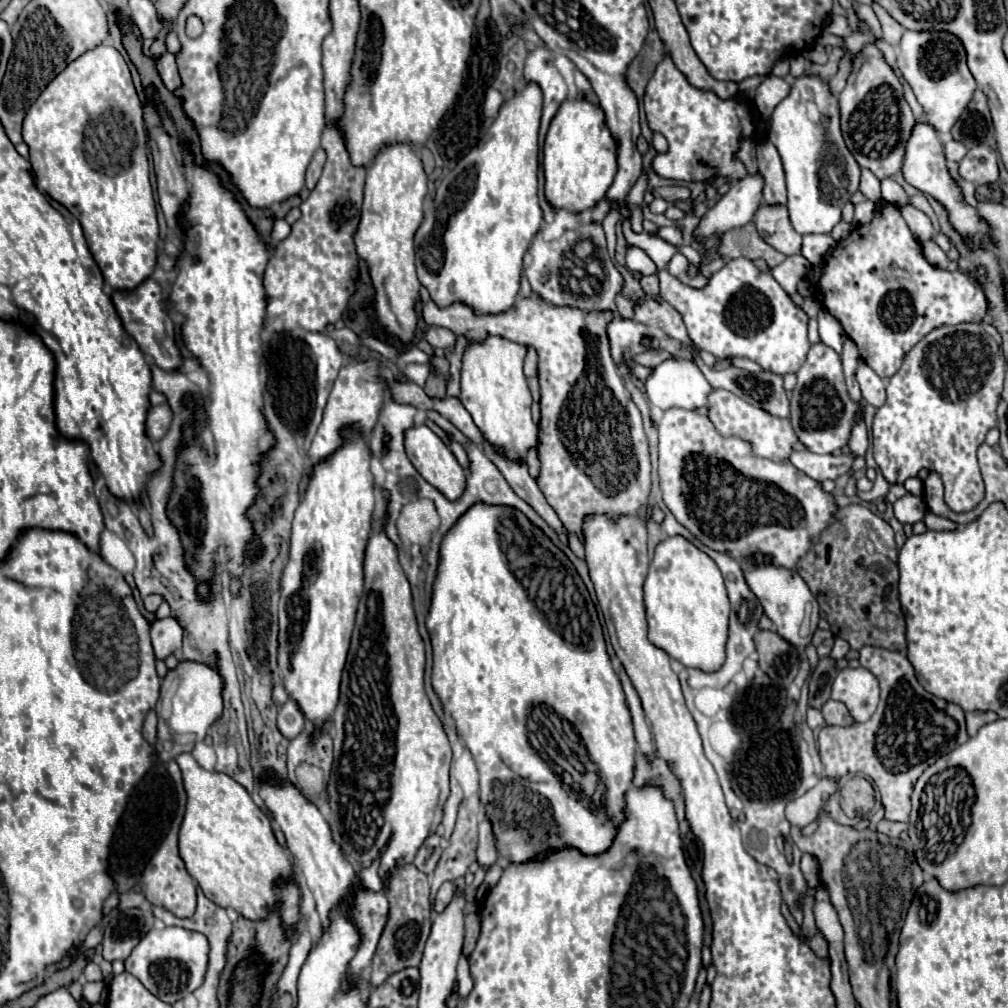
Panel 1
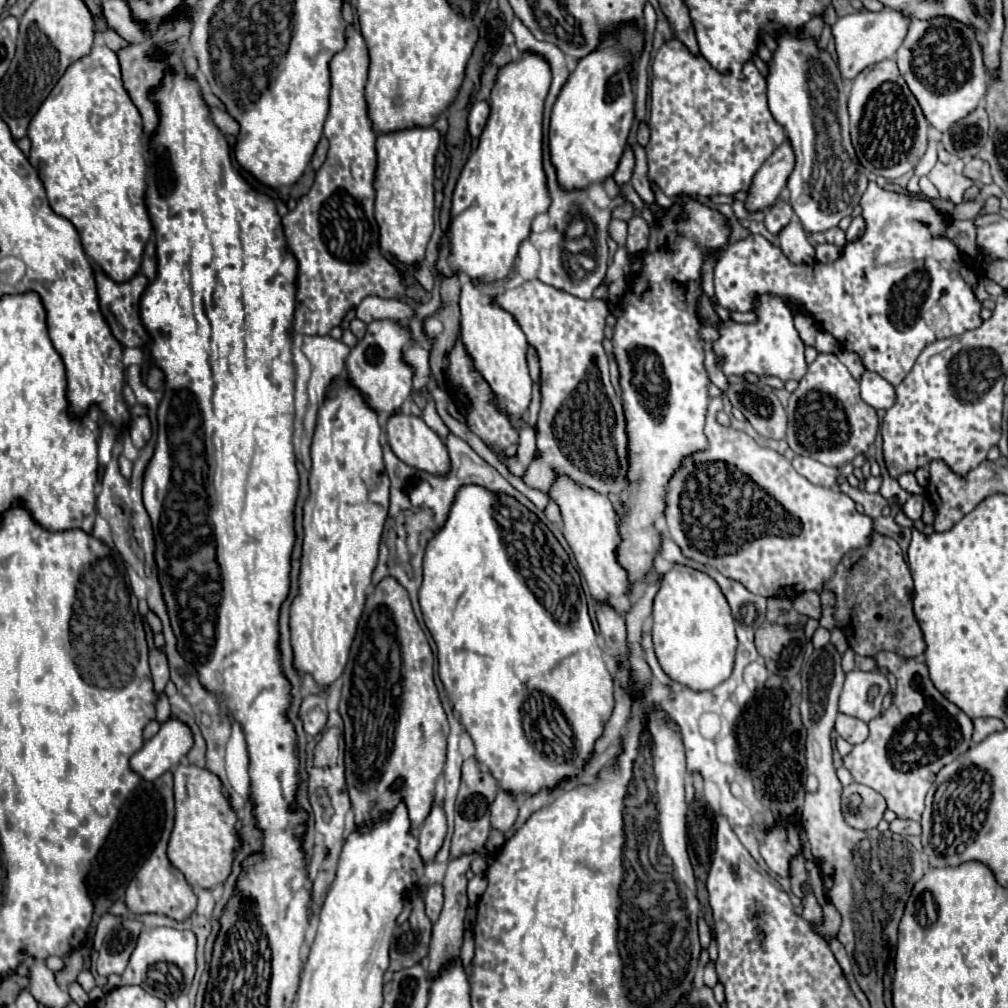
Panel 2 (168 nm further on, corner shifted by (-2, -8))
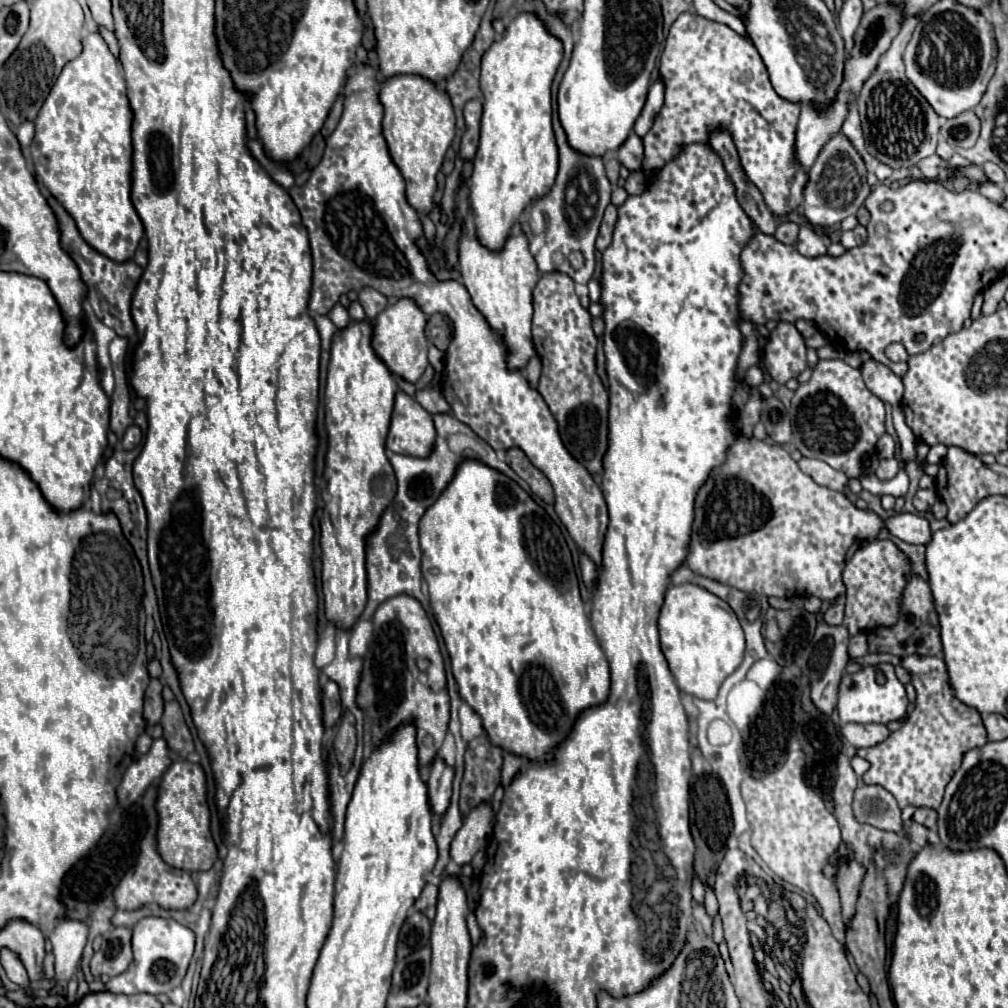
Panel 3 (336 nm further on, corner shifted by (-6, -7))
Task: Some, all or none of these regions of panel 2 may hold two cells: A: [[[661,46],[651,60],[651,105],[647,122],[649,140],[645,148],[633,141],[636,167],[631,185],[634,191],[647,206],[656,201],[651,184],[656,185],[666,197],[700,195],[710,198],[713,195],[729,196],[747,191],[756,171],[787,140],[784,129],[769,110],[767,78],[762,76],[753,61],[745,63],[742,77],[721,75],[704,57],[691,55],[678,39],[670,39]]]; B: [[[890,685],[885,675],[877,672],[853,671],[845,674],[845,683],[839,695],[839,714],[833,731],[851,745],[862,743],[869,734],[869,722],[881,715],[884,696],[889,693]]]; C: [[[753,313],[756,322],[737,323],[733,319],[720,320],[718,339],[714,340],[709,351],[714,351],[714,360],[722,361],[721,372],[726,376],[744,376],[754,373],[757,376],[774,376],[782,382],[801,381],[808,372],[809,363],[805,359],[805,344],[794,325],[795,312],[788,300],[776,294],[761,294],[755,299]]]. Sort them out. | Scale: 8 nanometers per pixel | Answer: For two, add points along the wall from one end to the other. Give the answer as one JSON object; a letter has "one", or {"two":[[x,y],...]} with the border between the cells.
{"A":{"two":[[645,148],[646,175],[647,180],[651,183]]},"B":{"two":[[839,713],[842,712],[859,718],[868,724]]},"C":"one"}

